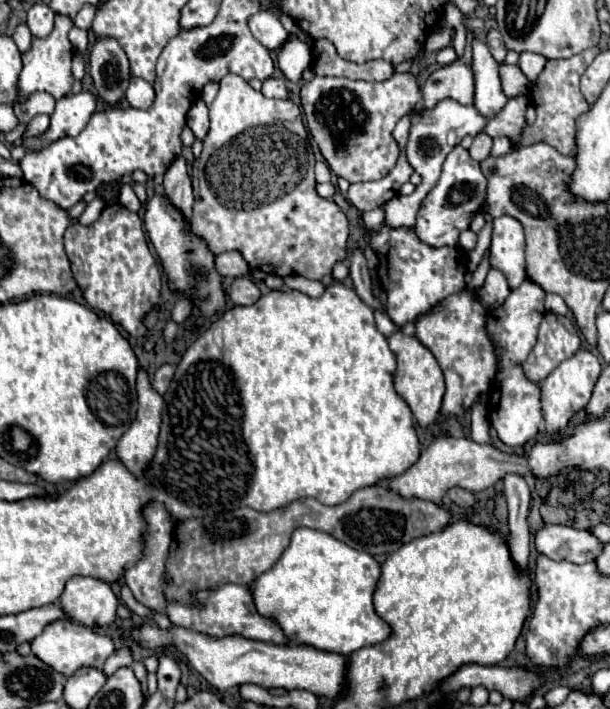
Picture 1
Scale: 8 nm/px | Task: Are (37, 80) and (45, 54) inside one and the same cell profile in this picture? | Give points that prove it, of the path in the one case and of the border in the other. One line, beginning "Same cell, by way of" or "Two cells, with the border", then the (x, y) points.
Same cell, by way of (33, 75)

